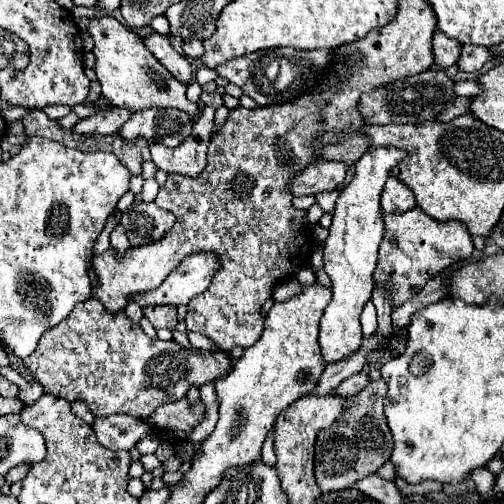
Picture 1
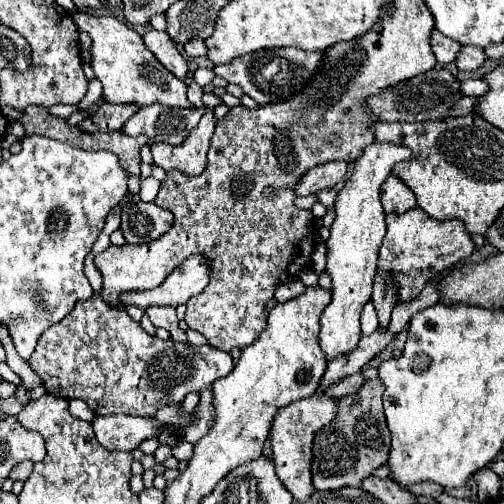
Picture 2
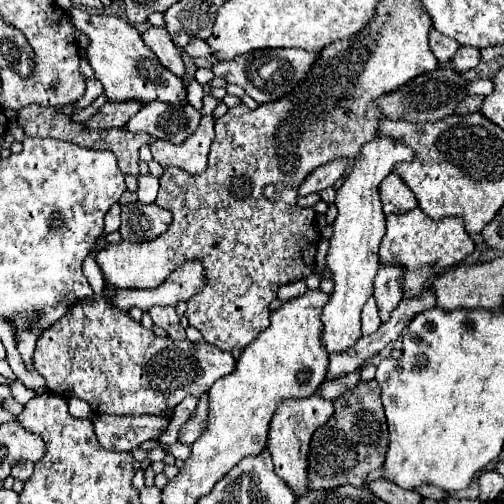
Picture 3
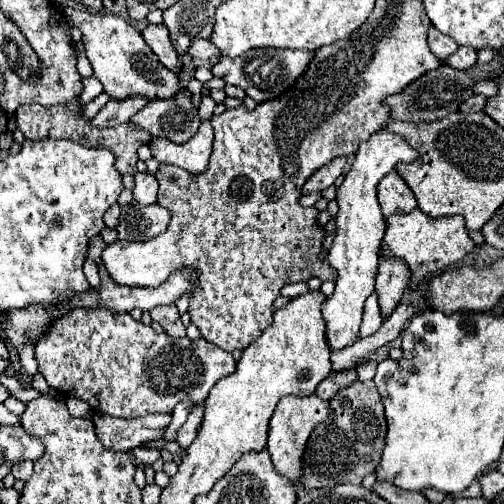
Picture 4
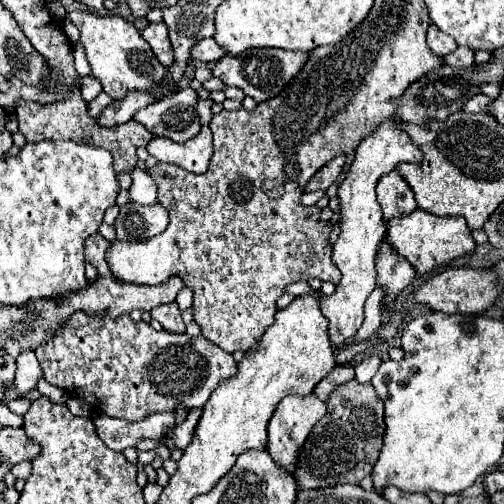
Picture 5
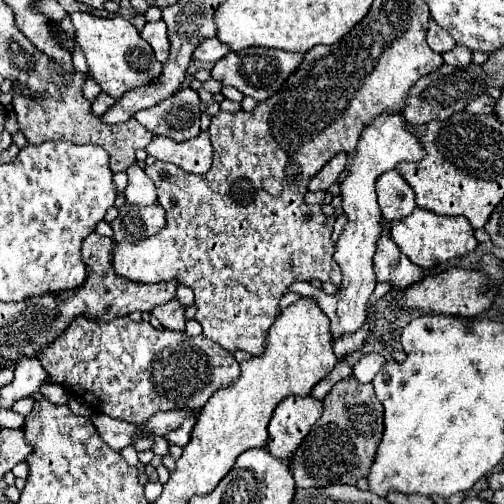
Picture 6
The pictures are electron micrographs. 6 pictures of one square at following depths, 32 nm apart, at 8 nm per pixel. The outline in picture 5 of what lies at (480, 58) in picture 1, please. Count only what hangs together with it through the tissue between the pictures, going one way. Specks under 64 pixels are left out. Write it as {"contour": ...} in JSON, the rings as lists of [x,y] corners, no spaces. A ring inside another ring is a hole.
{"contour":[[[458,46],[454,52],[444,56],[444,62],[454,68],[468,68],[474,64],[474,50],[466,46]]]}

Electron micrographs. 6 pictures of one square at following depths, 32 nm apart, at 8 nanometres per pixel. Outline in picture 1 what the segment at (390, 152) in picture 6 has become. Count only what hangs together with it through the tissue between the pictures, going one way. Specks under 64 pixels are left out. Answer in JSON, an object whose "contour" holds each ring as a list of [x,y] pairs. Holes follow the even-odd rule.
{"contour":[[[368,148],[354,164],[354,178],[336,200],[330,234],[323,243],[324,272],[332,280],[332,302],[320,318],[320,350],[324,362],[336,362],[358,350],[362,340],[360,312],[372,296],[374,268],[378,246],[384,238],[384,220],[380,208],[380,192],[390,176],[390,168],[404,160],[408,152],[400,148]]]}

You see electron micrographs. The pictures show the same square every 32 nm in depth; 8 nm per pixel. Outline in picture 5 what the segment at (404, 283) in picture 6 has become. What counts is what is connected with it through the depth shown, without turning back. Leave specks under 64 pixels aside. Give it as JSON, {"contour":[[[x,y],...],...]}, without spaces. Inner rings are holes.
{"contour":[[[386,240],[380,242],[376,254],[376,272],[378,272],[378,286],[386,288],[384,296],[386,306],[392,306],[394,298],[418,278],[416,268],[412,268],[408,260],[400,258],[400,254],[392,246],[388,246]]]}

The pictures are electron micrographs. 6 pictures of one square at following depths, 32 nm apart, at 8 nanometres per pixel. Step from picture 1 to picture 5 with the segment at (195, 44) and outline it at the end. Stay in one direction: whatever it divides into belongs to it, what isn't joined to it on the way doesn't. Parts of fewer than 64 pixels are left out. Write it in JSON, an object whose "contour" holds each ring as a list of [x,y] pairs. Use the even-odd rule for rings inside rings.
{"contour":[[[214,38],[200,40],[196,48],[192,48],[192,58],[202,60],[202,62],[218,62],[224,54],[226,54],[224,48],[220,48],[220,44],[216,44]]]}

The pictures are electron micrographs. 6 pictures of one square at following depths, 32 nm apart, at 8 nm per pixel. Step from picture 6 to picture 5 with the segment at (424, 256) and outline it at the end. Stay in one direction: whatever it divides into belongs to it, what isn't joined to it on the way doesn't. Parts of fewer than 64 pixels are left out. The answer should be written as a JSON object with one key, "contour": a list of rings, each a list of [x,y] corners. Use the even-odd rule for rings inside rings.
{"contour":[[[416,208],[412,214],[404,218],[392,218],[388,220],[388,242],[394,244],[398,254],[406,256],[410,264],[416,268],[416,272],[430,274],[432,270],[452,262],[454,258],[466,256],[476,248],[476,242],[472,238],[472,230],[468,228],[466,220],[462,216],[434,216],[430,212],[424,212]]]}

